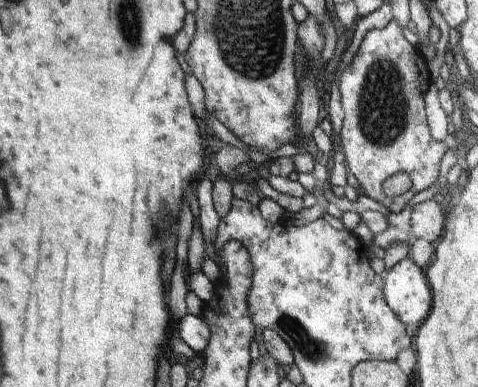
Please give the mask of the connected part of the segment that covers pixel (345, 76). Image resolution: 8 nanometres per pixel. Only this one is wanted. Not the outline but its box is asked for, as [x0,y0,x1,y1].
[339,19,448,214]

